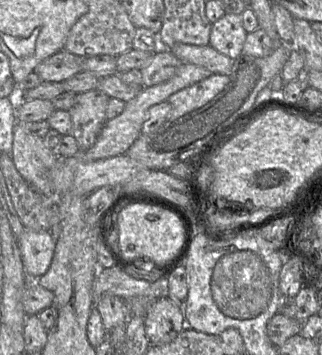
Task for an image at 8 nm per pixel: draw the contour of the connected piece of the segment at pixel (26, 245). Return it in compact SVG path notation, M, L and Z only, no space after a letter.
M25 229L17 241L26 276L38 279L51 265L56 248L54 236L46 231Z

